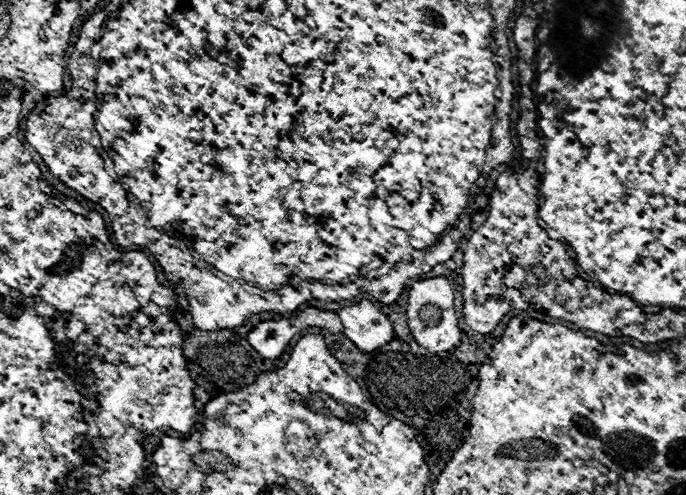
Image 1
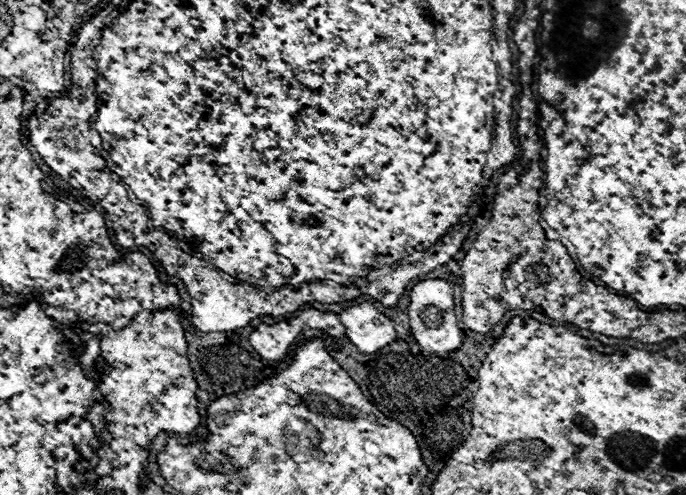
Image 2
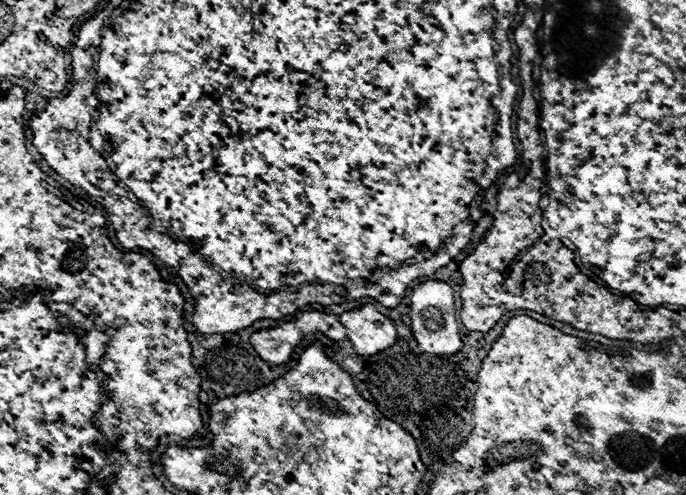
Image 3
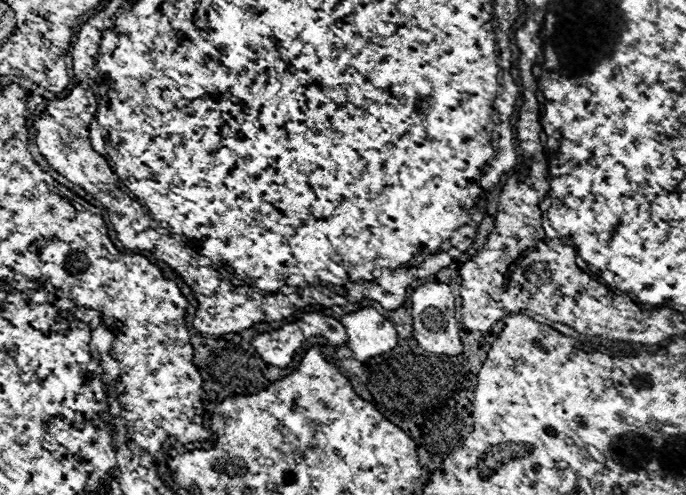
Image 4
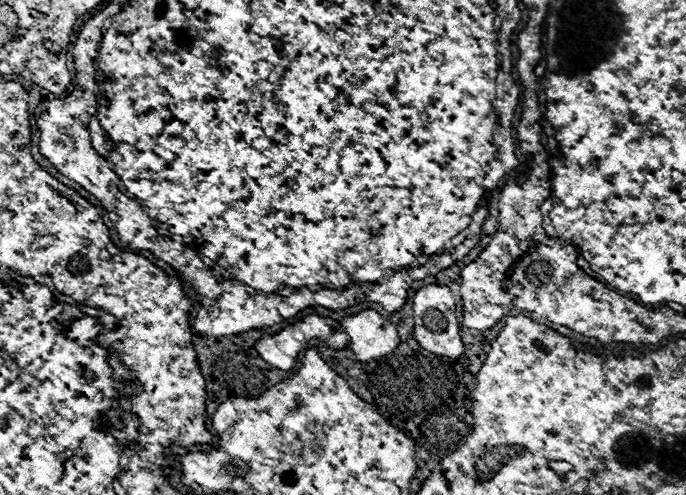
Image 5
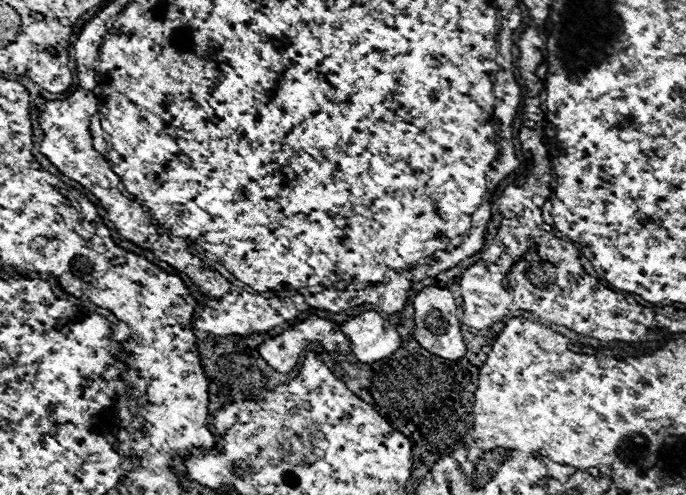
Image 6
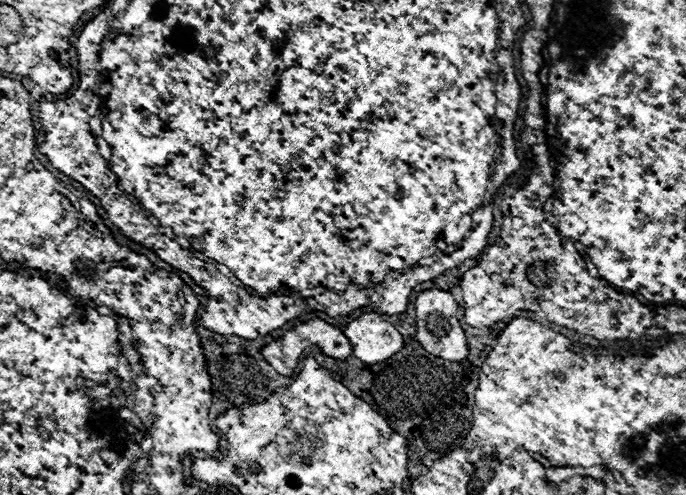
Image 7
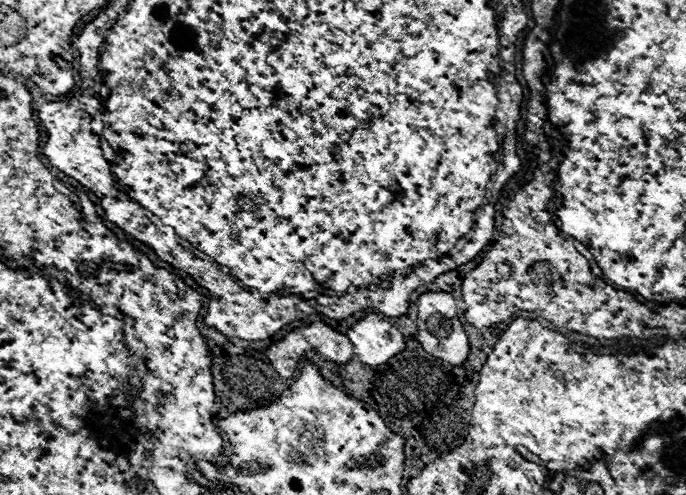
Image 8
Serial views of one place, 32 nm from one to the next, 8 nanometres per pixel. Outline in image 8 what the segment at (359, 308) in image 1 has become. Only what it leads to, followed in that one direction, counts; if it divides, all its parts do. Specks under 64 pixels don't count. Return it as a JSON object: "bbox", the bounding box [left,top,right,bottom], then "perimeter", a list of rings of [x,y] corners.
{"bbox":[346,314,406,366],"perimeter":[[[368,314],[348,328],[346,336],[354,346],[354,354],[368,366],[378,366],[406,348],[404,336],[378,314]]]}

